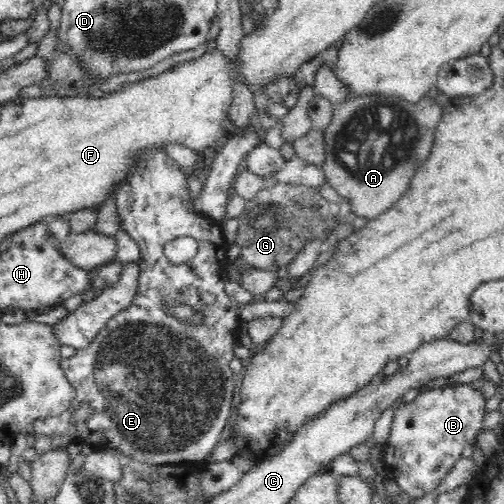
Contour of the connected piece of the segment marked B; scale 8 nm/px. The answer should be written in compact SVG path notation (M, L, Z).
M468 383L446 384L434 390L412 394L400 401L393 410L394 417L389 437L382 445L385 461L390 467L389 477L394 479L398 487L412 500L421 499L426 494L434 492L444 480L445 475L460 460L462 450L466 446L476 444L476 437L480 433L482 420L486 414L484 405L485 398L482 392L470 387Z

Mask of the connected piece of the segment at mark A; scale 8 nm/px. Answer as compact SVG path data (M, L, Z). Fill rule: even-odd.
M396 96L350 97L334 110L330 126L323 134L327 153L323 162L326 182L331 184L342 201L343 198L351 201L351 211L355 216L370 220L385 213L405 193L416 168L428 158L434 142L435 128L442 113L443 107L428 96L416 103Z

